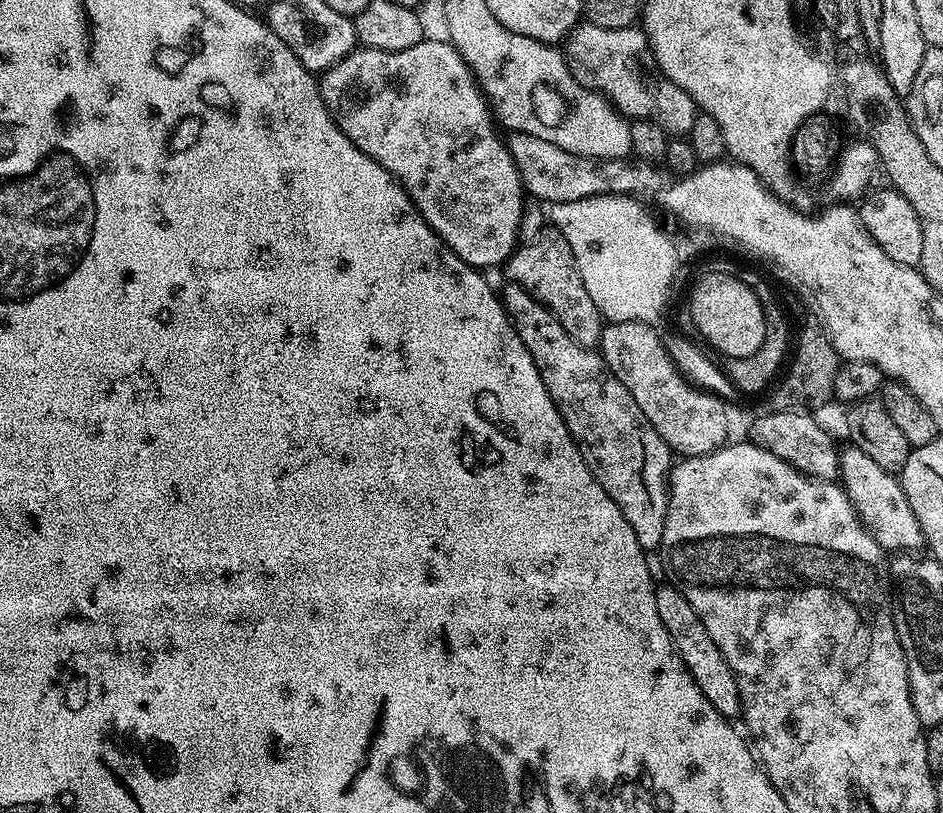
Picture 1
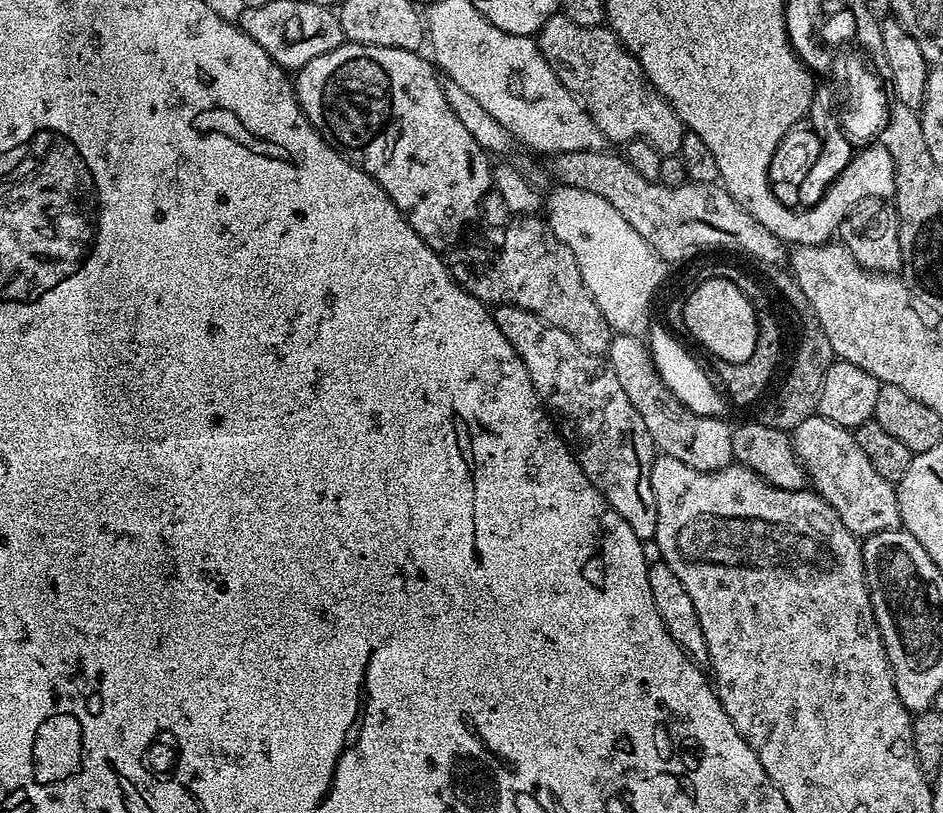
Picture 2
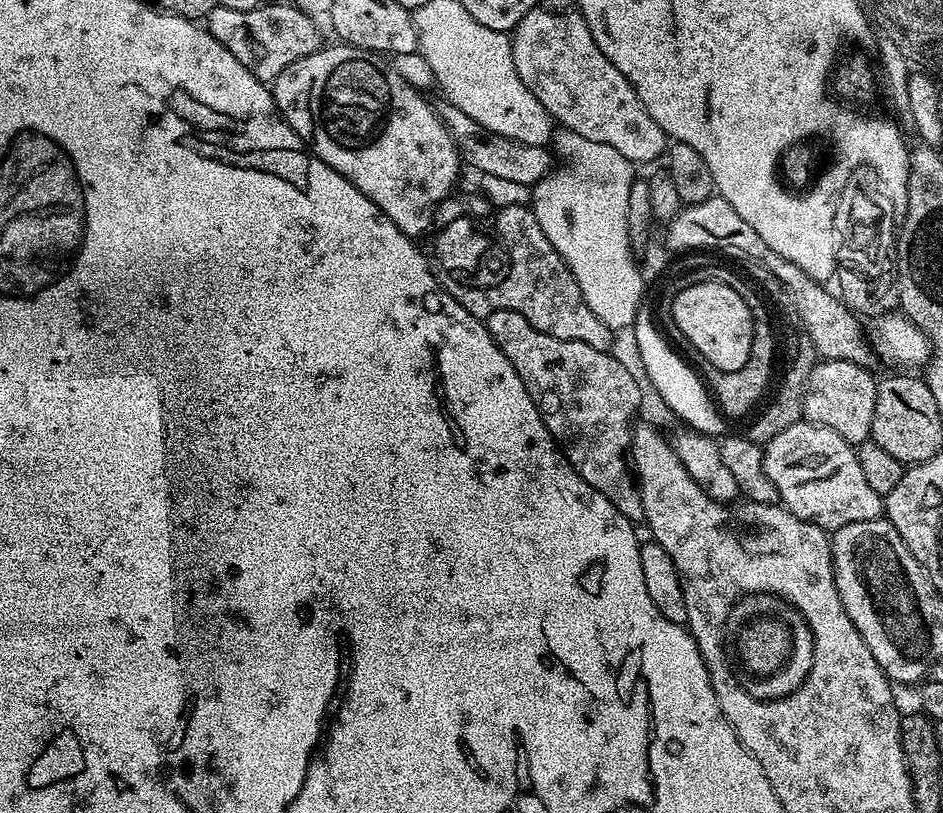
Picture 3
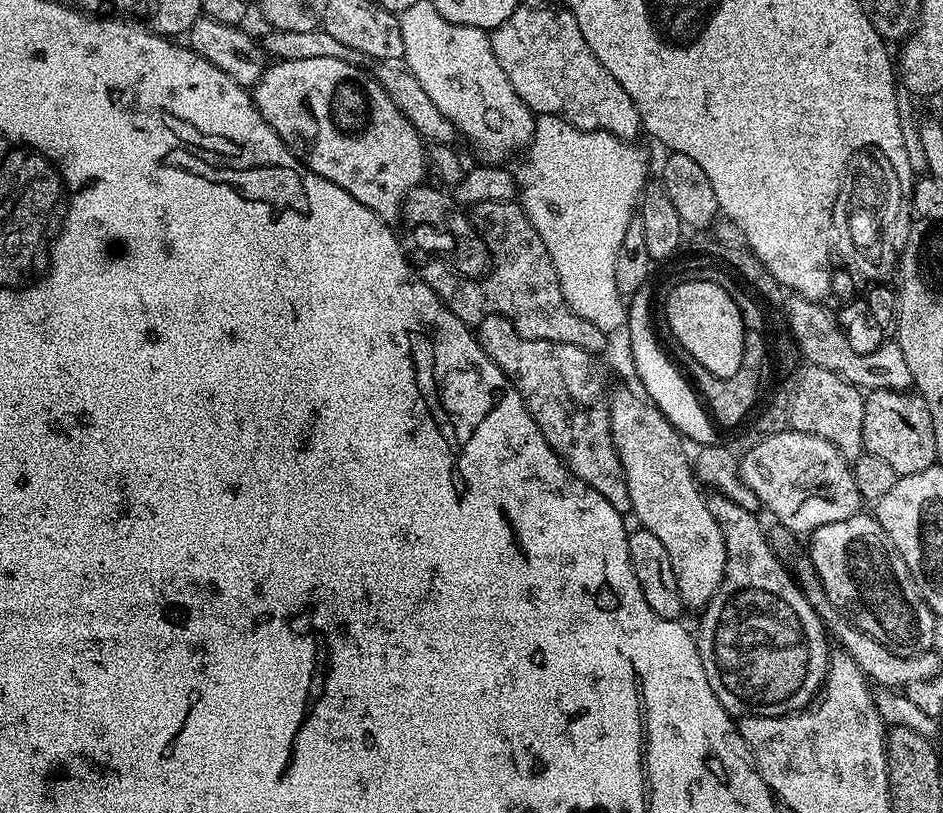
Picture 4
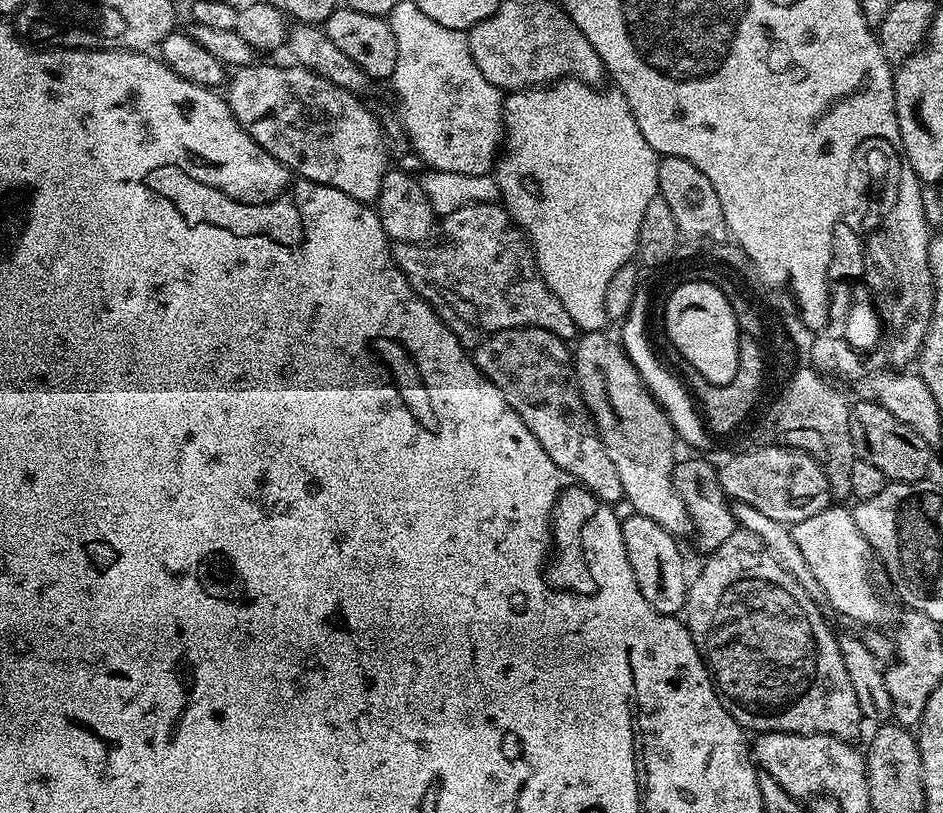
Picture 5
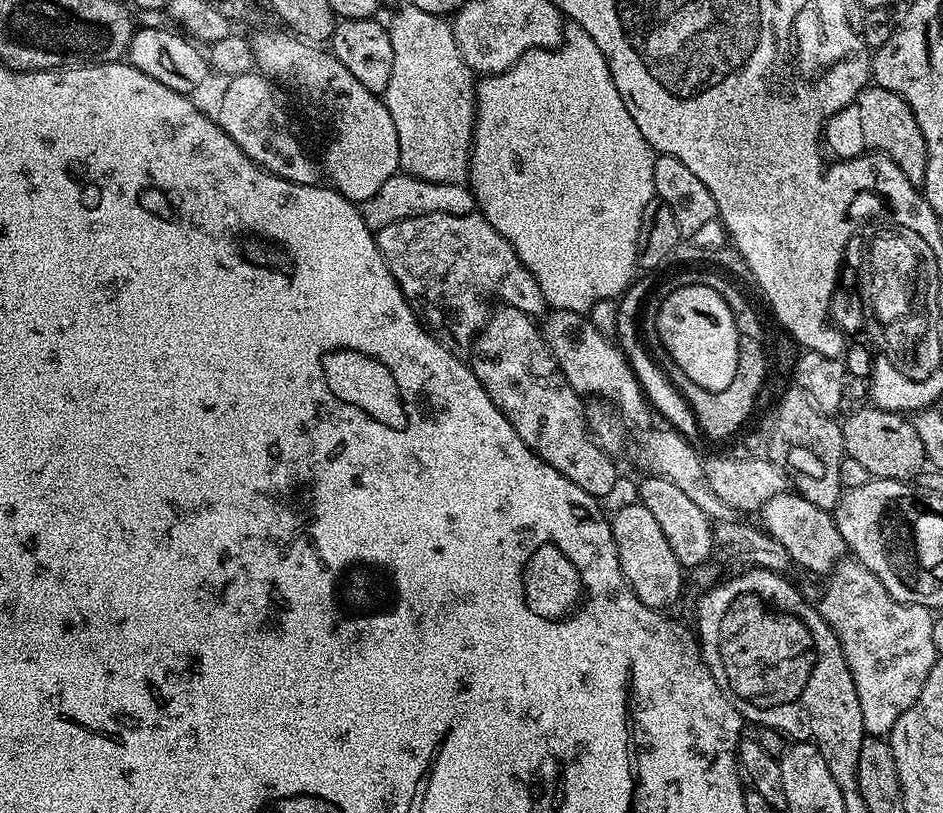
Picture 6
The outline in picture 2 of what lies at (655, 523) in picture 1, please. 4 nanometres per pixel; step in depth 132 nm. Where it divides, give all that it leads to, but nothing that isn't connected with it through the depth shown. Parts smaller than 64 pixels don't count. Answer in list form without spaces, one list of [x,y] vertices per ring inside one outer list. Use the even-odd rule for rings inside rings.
[[[500,304],[492,312],[492,317],[498,330],[506,334],[506,342],[510,342],[518,358],[522,358],[526,374],[530,374],[530,382],[543,407],[553,417],[557,416],[555,427],[564,443],[572,449],[586,478],[590,478],[608,505],[618,510],[622,522],[634,530],[641,542],[655,541],[658,514],[654,490],[650,486],[650,470],[658,449],[652,443],[650,430],[646,430],[638,410],[630,406],[626,390],[622,390],[618,378],[614,378],[614,370],[607,359],[592,356],[582,350],[566,330],[542,322],[515,304]]]

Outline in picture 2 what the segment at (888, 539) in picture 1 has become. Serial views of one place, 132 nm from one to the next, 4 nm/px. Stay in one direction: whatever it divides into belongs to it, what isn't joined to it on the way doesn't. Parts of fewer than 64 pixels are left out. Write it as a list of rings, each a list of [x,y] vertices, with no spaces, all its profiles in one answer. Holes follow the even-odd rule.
[[[815,414],[798,425],[791,437],[792,448],[804,467],[807,483],[834,509],[836,516],[842,518],[842,526],[846,526],[853,536],[863,538],[901,527],[893,481],[882,478],[882,474],[870,466],[870,458],[862,454],[855,435],[849,429]]]

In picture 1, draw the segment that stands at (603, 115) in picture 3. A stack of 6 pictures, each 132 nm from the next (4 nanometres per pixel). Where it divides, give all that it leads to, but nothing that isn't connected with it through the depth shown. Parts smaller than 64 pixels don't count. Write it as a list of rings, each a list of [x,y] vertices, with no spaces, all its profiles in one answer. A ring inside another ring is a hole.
[[[580,22],[563,41],[562,51],[568,68],[574,74],[574,78],[578,78],[580,85],[589,88],[591,92],[599,92],[621,116],[654,122],[662,126],[662,130],[672,138],[687,137],[688,131],[694,126],[694,118],[698,115],[696,104],[690,98],[690,94],[682,90],[682,86],[674,86],[674,82],[670,82],[670,78],[662,74],[648,45],[648,36],[639,27],[610,30],[606,26]]]

